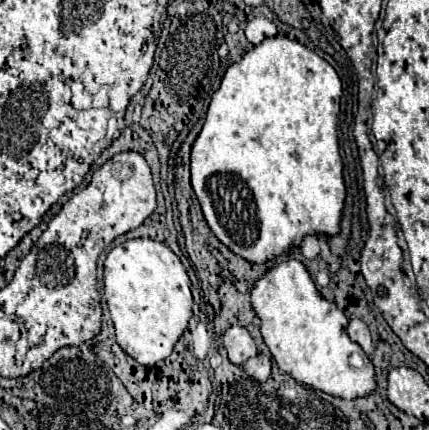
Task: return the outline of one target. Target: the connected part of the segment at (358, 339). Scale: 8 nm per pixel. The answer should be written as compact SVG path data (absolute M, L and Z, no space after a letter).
M352 318L352 320L348 322L346 332L348 332L350 340L356 342L356 344L360 344L362 350L364 350L366 354L372 354L372 352L374 352L372 338L370 338L370 332L368 332L368 326L366 326L360 318Z

